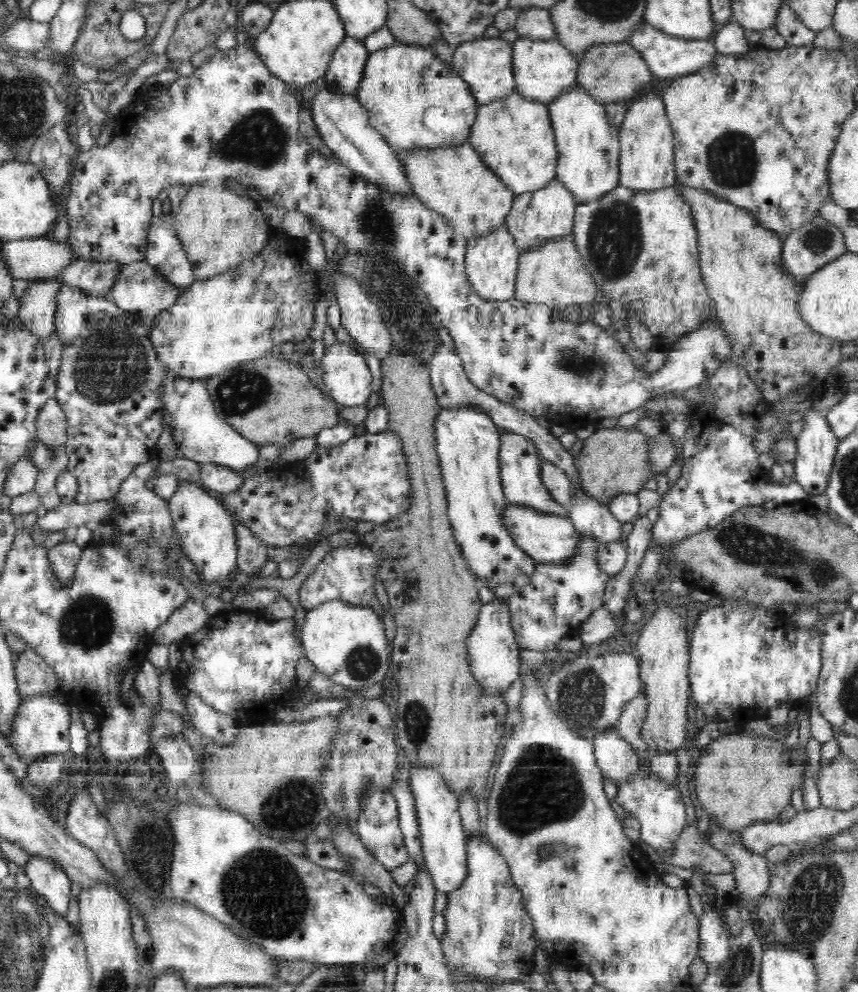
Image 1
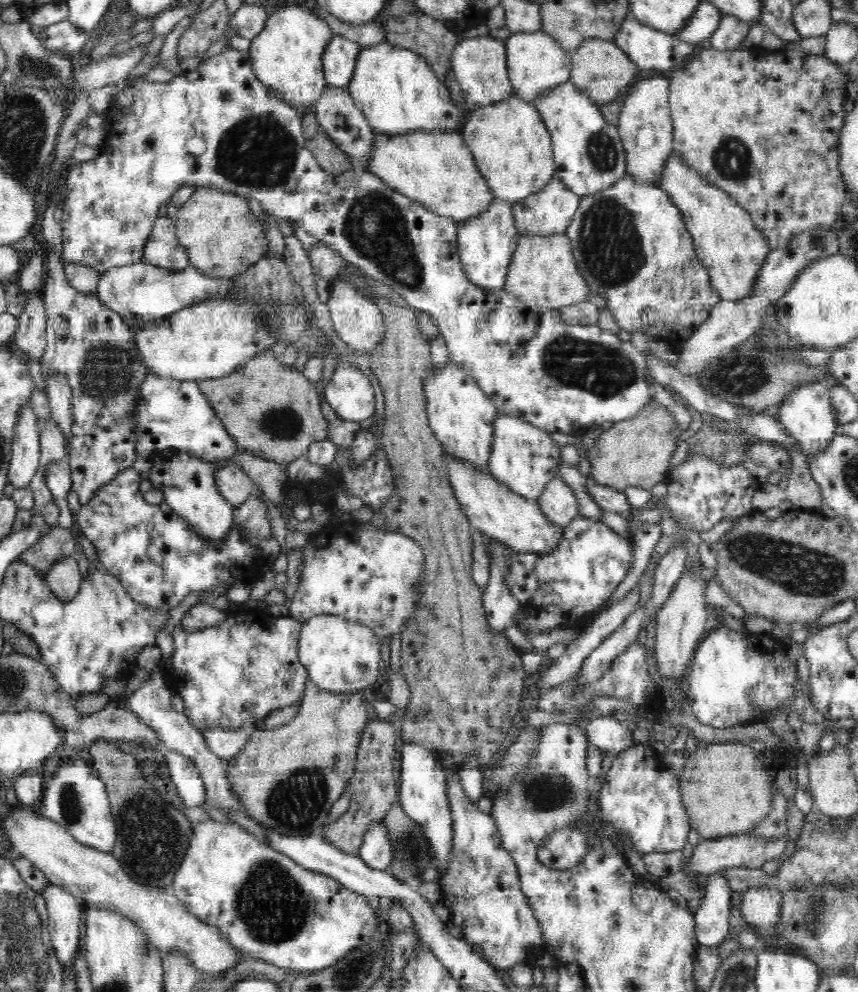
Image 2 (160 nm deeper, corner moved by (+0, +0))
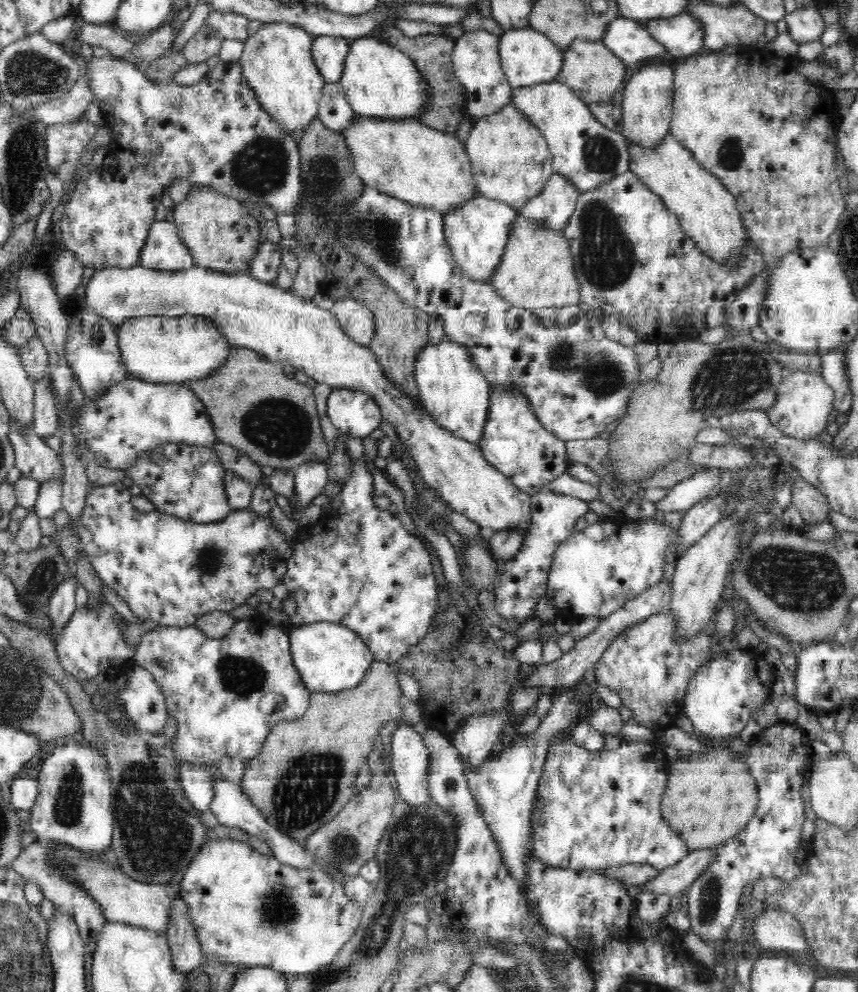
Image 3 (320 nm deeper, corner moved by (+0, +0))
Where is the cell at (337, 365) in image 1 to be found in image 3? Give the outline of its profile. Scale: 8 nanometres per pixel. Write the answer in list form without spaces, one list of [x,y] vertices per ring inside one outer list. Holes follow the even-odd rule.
[[[332,389],[327,399],[327,415],[341,434],[366,438],[380,426],[381,412],[376,401],[359,389]]]

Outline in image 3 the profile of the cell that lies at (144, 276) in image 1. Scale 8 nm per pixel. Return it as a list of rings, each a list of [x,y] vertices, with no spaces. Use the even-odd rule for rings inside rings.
[[[140,264],[130,268],[108,267],[96,270],[83,288],[82,294],[88,312],[95,312],[117,326],[126,319],[143,316],[161,318],[184,315],[206,316],[215,321],[219,331],[234,347],[259,352],[272,362],[289,362],[295,369],[299,368],[308,377],[312,377],[320,384],[328,384],[332,389],[352,388],[368,393],[368,396],[371,396],[379,406],[381,417],[386,420],[386,424],[394,428],[400,440],[403,440],[410,449],[412,460],[419,464],[420,474],[425,484],[435,488],[435,491],[448,501],[452,509],[474,521],[486,532],[520,530],[527,534],[531,526],[532,496],[518,489],[508,477],[494,468],[484,458],[481,448],[476,443],[469,443],[444,430],[444,427],[439,427],[426,408],[416,407],[408,396],[400,395],[400,391],[396,391],[396,387],[388,382],[388,378],[384,378],[384,371],[381,370],[376,355],[372,354],[368,347],[361,346],[345,336],[331,310],[324,310],[316,306],[313,301],[307,302],[302,297],[296,296],[291,289],[282,289],[256,280],[247,272],[233,275],[202,268],[196,264],[192,268],[178,271],[146,268]]]

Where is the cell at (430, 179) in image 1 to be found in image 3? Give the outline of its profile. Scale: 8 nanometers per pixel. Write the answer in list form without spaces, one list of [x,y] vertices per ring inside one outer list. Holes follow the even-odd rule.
[[[357,115],[355,120],[356,124],[352,124],[350,128],[340,134],[344,137],[352,155],[355,171],[368,188],[374,188],[412,205],[432,208],[444,214],[448,211],[455,211],[456,207],[462,206],[468,200],[472,200],[472,196],[478,194],[475,177],[472,176],[471,160],[467,155],[465,144],[458,140],[454,134],[428,128],[414,118],[392,121]]]

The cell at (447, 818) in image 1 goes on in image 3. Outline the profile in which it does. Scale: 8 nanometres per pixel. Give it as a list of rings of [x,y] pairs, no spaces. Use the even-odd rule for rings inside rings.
[[[400,722],[390,744],[392,774],[400,798],[414,806],[431,803],[427,783],[429,753],[421,734],[412,725]]]

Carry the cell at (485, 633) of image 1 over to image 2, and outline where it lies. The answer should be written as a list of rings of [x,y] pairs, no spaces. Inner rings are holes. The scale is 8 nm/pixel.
[[[502,545],[494,551],[493,561],[488,567],[490,582],[483,592],[483,606],[489,630],[496,631],[496,635],[504,635],[506,628],[515,626],[515,614],[523,608],[506,584],[505,561],[512,555],[513,549]]]

